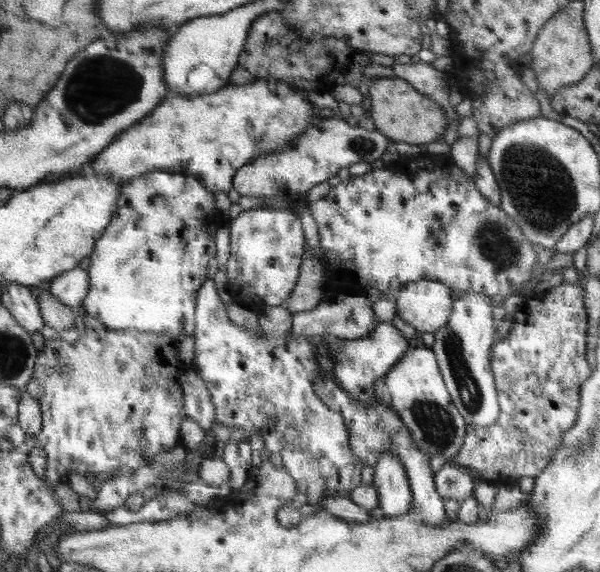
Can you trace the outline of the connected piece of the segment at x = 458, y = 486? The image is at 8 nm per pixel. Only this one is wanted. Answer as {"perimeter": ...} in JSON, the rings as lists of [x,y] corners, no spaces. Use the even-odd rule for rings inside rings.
{"perimeter":[[[448,461],[435,473],[435,487],[443,498],[463,500],[473,495],[477,479],[466,467]]]}

